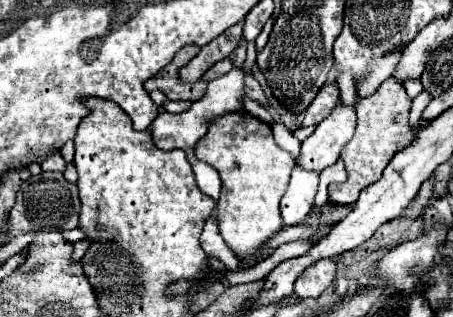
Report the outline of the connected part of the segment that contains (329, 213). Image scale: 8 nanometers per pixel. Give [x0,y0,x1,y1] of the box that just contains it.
[320,206,350,224]

